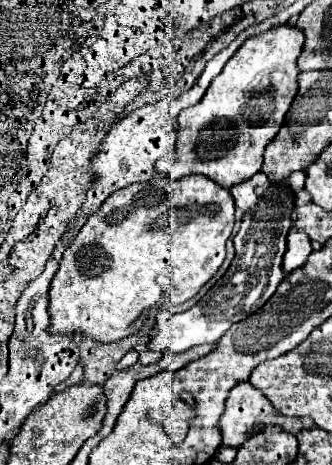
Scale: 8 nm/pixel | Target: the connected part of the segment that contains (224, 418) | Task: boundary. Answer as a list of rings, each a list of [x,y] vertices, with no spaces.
[[[243,381],[243,383],[237,383],[231,391],[229,391],[229,397],[225,401],[225,411],[223,415],[219,417],[219,429],[221,429],[221,445],[227,445],[227,447],[241,447],[247,439],[251,439],[251,429],[255,429],[259,425],[259,429],[265,429],[265,427],[275,427],[279,425],[285,433],[291,433],[291,435],[297,435],[299,431],[303,429],[313,429],[315,423],[311,419],[293,419],[293,417],[285,417],[281,413],[277,413],[277,409],[271,405],[271,401],[263,395],[261,389],[253,387],[249,381]]]

